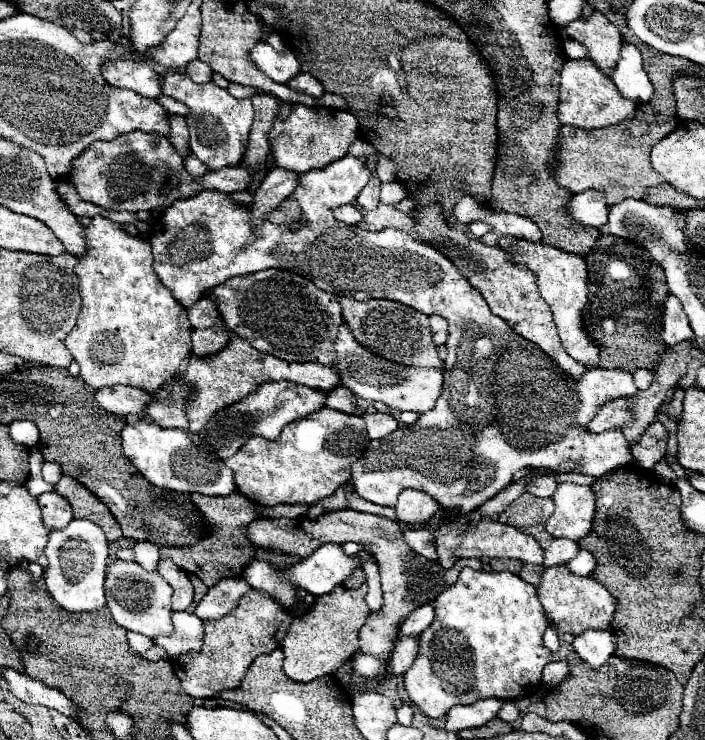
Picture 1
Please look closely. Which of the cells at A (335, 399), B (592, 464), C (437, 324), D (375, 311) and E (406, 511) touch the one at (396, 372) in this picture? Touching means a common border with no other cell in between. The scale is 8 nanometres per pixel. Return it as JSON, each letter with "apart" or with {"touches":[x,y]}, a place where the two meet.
{"A":{"touches":[348,389]},"B":{"touches":[439,394]},"C":"apart","D":{"touches":[385,357]},"E":"apart"}

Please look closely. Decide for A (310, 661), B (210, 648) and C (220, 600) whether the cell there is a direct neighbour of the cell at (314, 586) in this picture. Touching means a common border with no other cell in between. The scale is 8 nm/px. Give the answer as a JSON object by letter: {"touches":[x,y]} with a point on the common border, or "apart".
{"A":{"touches":[330,591]},"B":{"touches":[271,597]},"C":{"touches":[246,581]}}

